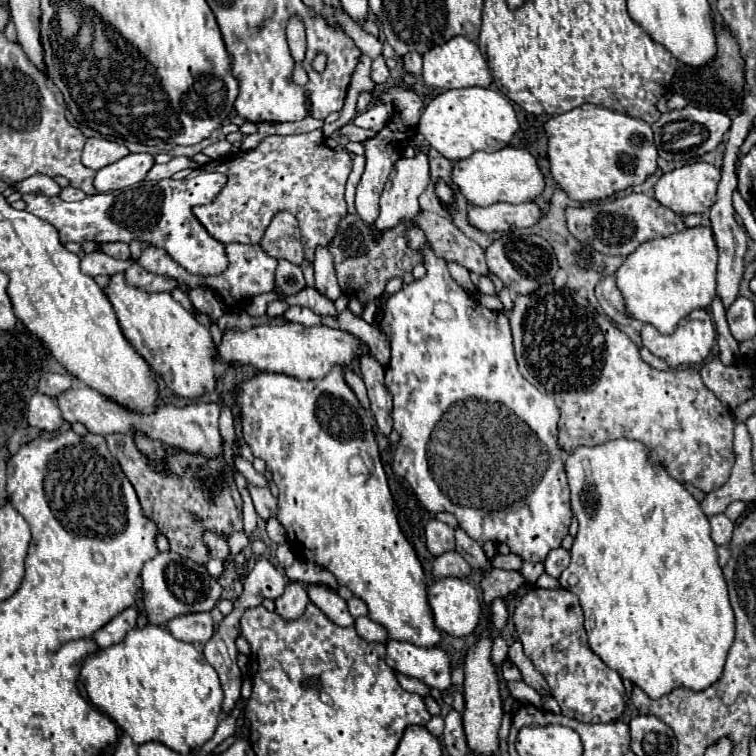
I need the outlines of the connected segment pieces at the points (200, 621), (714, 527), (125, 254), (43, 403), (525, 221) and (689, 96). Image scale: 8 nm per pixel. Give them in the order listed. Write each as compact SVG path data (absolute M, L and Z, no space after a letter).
M209 613L177 615L171 621L167 621L167 629L179 641L203 645L213 635L213 619Z
M713 515L709 517L711 523L711 537L717 545L727 545L731 541L733 533L733 523L725 515Z
M101 243L99 245L101 251L105 251L107 255L111 255L113 259L129 259L129 245L127 243Z
M35 393L27 407L27 421L33 427L39 427L43 431L55 431L63 419L61 411L57 409L55 401L45 393Z
M495 203L489 207L471 207L469 221L473 227L491 233L491 231L511 231L519 227L533 227L539 219L545 217L545 211L535 203Z
M715 25L715 35L717 35L717 55L713 57L713 61L705 63L703 67L691 67L691 65L679 63L677 73L671 79L669 91L685 97L689 105L697 105L701 109L717 109L733 119L741 109L743 57L739 53L739 45L735 37L729 31L725 31L721 25Z

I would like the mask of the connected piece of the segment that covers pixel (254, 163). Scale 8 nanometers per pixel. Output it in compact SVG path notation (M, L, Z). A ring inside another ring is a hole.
M317 129L311 133L301 133L301 135L267 135L251 151L239 151L227 159L215 159L215 161L203 165L203 169L207 169L207 171L225 173L227 185L223 187L223 191L219 193L219 197L213 203L193 207L193 215L209 231L211 237L215 237L217 241L227 245L227 243L257 243L263 237L269 221L277 213L289 211L299 221L299 227L303 233L301 239L303 239L305 259L313 261L315 249L319 245L325 247L333 239L333 233L337 229L337 221L347 215L345 183L351 173L351 167L353 167L353 161L345 149L335 151L335 149L325 147L323 129Z

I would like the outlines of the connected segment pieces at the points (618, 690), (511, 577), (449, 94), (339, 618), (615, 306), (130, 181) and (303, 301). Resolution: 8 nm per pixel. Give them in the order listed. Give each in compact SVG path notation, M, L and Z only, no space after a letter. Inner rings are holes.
M531 589L523 595L515 609L515 627L519 633L519 641L523 643L525 655L531 659L535 669L545 677L549 683L551 695L559 701L561 713L565 717L573 717L583 723L611 723L619 719L625 711L625 687L619 673L607 667L589 647L587 633L583 627L583 609L579 599L567 589Z
M489 569L481 579L483 589L483 603L487 607L493 605L495 599L513 599L517 595L517 589L525 583L519 571L505 571L505 569Z
M469 87L451 89L437 95L425 107L417 129L429 141L429 145L437 149L443 157L451 161L461 161L473 155L475 151L499 151L507 147L519 129L519 121L515 117L511 101L505 99L499 91Z
M309 585L307 587L309 599L337 625L341 627L351 627L355 625L355 619L351 617L347 609L347 601L331 587L327 585Z
M613 275L599 281L599 285L595 287L595 295L597 295L601 309L605 311L605 315L611 321L615 321L617 325L631 325L633 317L629 317L629 313L627 313L623 293L619 291Z
M129 153L127 157L103 167L97 171L95 189L99 193L131 187L145 179L149 169L155 165L153 155L149 153Z
M305 289L305 293L297 293L297 297L289 297L287 301L289 305L303 305L309 307L311 311L315 311L317 315L323 317L339 317L337 309L333 307L333 303L325 297L321 297L321 293L317 293L317 289Z

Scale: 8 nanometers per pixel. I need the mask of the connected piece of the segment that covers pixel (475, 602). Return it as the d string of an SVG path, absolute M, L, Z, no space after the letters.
M457 577L439 579L429 587L429 607L437 629L453 637L473 633L481 617L481 599L477 589Z

